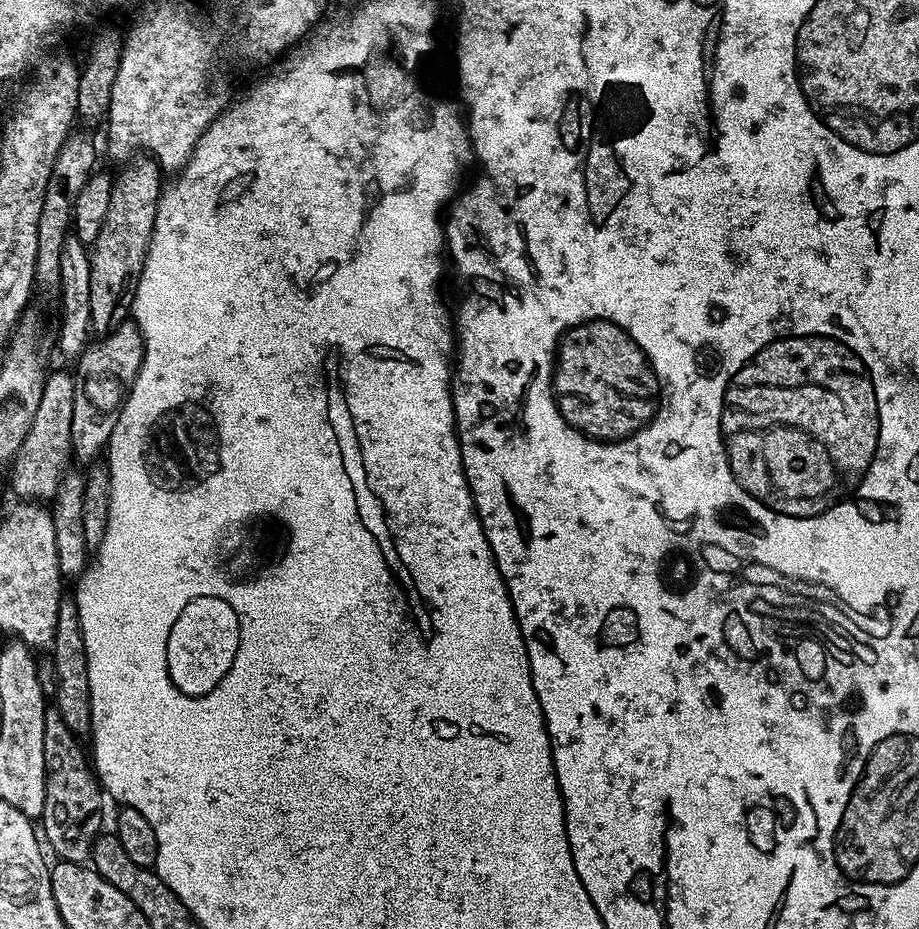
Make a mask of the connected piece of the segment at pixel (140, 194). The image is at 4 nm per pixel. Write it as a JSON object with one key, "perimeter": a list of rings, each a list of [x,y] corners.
{"perimeter":[[[137,154],[124,167],[113,179],[106,222],[102,222],[102,230],[98,230],[98,238],[90,246],[90,328],[96,334],[107,334],[129,319],[162,191],[162,169],[153,156]]]}

